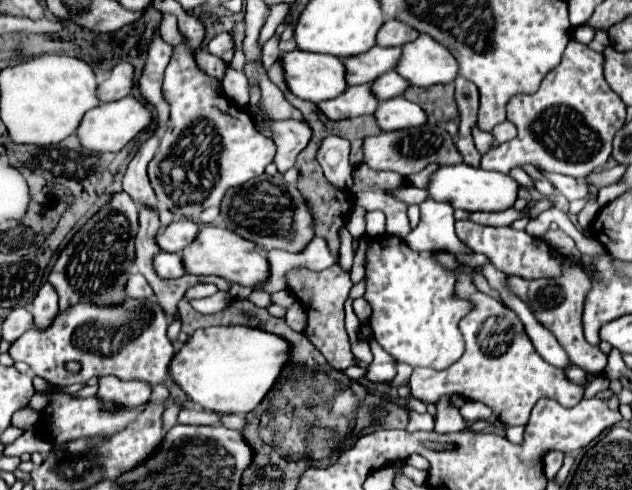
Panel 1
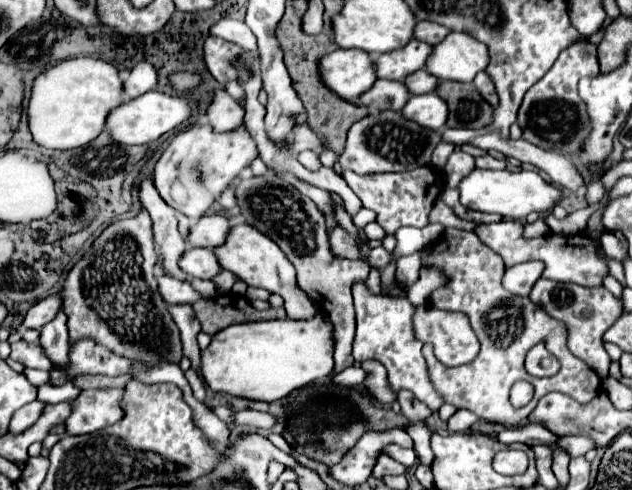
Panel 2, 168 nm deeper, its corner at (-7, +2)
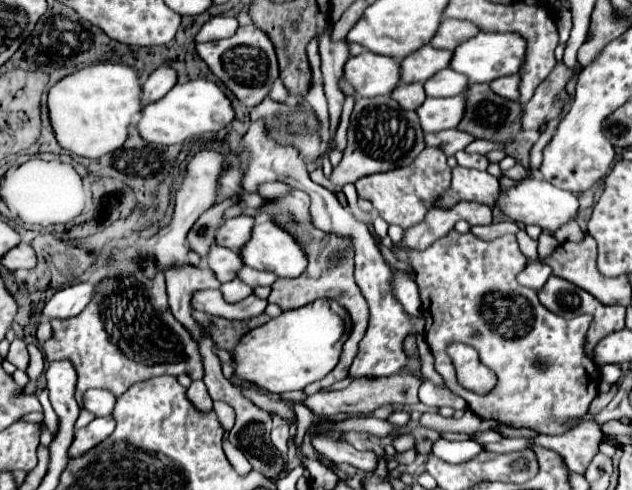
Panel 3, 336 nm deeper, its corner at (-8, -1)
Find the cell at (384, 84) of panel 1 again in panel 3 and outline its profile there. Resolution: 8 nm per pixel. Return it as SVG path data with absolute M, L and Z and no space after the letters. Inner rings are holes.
M442 69L440 73L436 73L426 81L424 89L428 97L454 97L454 95L464 95L468 85L470 85L468 77L452 69Z

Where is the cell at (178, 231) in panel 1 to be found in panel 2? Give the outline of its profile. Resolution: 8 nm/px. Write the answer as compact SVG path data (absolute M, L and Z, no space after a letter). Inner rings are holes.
M203 216L197 224L193 224L189 228L189 234L187 234L187 242L191 246L201 246L201 248L215 248L219 244L215 242L225 242L229 234L229 220L225 216Z

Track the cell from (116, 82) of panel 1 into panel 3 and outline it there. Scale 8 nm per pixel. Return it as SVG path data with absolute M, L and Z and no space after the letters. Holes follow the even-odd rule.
M158 67L150 77L148 81L142 85L142 101L144 105L146 103L154 103L158 101L160 97L164 97L178 81L178 75L172 67Z

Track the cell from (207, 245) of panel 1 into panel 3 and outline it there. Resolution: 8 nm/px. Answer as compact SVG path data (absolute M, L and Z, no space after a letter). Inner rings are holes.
M276 221L256 223L250 241L240 249L248 267L270 271L278 277L298 277L306 269L306 253L300 243Z

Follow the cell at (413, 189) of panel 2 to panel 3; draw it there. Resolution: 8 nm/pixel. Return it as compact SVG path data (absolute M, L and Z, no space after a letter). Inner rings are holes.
M426 147L416 157L416 161L412 161L412 165L362 177L354 185L358 189L358 195L372 201L378 215L388 225L400 225L402 229L408 229L424 219L424 215L430 209L430 203L450 187L450 179L452 179L452 175L450 175L450 167L446 163L444 151Z

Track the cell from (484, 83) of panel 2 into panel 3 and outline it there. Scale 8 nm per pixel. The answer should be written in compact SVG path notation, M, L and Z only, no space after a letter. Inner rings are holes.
M508 75L508 77L500 77L500 79L494 79L490 83L490 89L500 95L500 97L506 97L506 99L518 99L518 85L520 85L520 77L518 75Z

